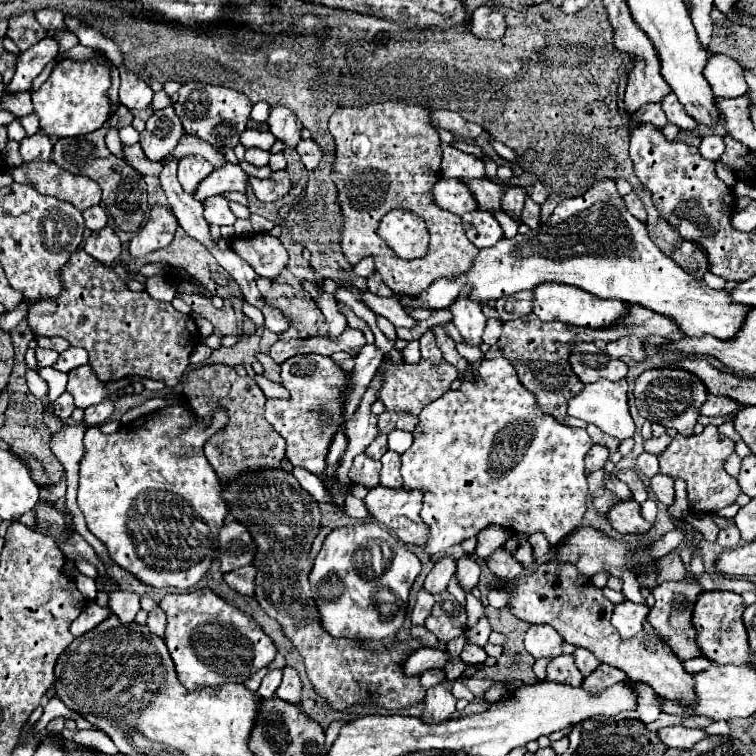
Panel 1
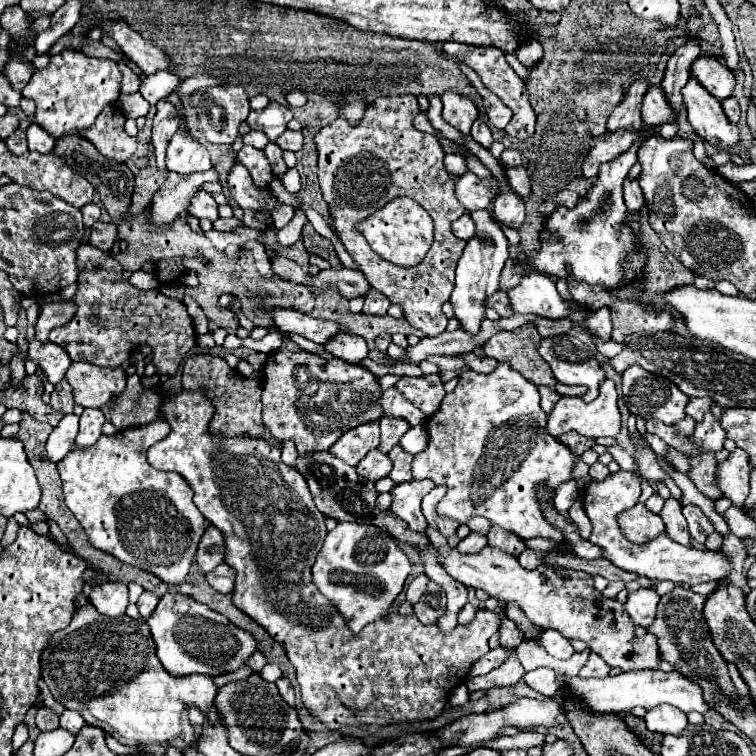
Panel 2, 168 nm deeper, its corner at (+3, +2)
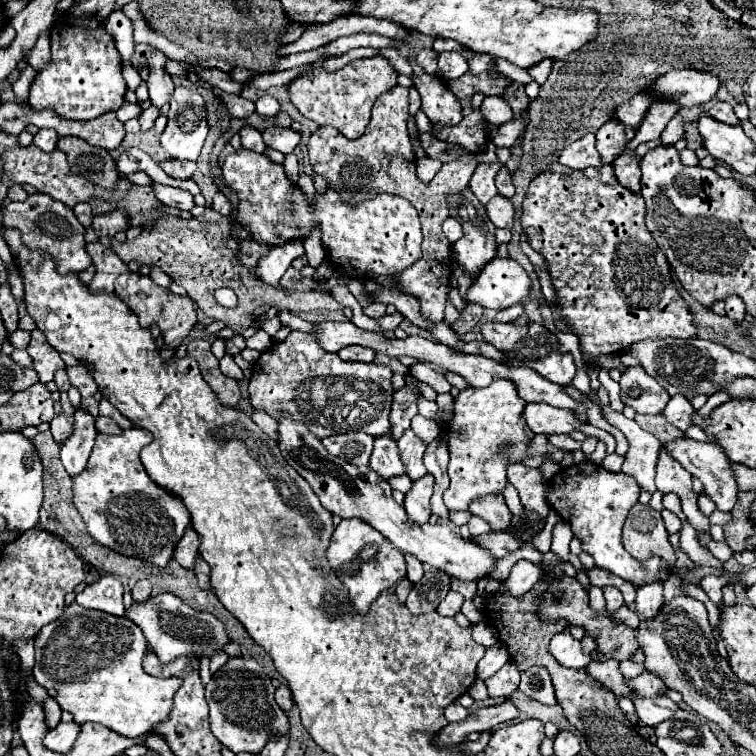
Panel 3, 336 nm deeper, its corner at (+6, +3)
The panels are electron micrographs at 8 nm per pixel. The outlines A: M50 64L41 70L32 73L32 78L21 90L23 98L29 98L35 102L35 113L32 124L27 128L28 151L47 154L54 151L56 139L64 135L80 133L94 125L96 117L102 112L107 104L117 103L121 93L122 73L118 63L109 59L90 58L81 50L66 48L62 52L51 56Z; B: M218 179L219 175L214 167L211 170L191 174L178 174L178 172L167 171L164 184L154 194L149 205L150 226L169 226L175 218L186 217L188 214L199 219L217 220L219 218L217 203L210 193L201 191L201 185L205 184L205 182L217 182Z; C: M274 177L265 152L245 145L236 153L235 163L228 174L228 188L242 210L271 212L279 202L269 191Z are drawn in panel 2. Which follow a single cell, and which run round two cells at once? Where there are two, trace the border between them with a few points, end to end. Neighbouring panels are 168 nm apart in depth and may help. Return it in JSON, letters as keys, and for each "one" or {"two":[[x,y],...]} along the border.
{"A":{"two":[[33,122],[37,122],[56,138]]},"B":{"two":[[200,191],[196,191],[189,199],[186,207],[189,213]]},"C":{"two":[[235,163],[241,163],[246,168],[250,180],[258,188],[268,189]]}}

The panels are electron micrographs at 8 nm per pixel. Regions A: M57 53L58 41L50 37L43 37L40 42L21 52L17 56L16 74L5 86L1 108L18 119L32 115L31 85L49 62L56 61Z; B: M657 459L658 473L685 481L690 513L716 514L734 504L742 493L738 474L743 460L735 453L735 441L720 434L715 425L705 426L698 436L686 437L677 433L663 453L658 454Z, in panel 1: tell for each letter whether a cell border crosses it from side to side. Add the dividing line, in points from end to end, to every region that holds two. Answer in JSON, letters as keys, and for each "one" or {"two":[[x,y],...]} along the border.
{"A":{"two":[[29,91],[21,91],[18,94],[7,95],[4,98]]},"B":{"two":[[734,453],[725,461],[722,467],[732,477],[734,476],[737,479]]}}

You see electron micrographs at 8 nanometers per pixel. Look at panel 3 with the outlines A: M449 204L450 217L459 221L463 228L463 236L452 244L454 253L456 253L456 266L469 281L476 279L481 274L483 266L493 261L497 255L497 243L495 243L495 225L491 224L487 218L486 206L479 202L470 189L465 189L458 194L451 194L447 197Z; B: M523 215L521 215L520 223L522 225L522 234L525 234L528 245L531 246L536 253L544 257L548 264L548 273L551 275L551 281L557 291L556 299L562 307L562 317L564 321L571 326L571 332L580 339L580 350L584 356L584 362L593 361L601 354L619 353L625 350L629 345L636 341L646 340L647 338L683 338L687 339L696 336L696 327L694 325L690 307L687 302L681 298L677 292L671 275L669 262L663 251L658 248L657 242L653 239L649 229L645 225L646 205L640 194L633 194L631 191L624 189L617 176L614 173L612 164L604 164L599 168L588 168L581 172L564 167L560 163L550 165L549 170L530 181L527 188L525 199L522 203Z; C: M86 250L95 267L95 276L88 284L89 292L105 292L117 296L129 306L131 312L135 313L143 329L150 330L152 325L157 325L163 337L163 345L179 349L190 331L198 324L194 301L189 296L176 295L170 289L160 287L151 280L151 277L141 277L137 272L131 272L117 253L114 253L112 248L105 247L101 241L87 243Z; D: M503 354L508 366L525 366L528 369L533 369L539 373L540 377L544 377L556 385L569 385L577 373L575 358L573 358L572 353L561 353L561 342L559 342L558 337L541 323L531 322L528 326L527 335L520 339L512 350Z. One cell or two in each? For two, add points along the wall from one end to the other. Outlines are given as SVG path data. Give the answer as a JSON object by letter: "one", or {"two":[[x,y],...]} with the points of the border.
{"A":"one","B":"one","C":"one","D":"one"}

